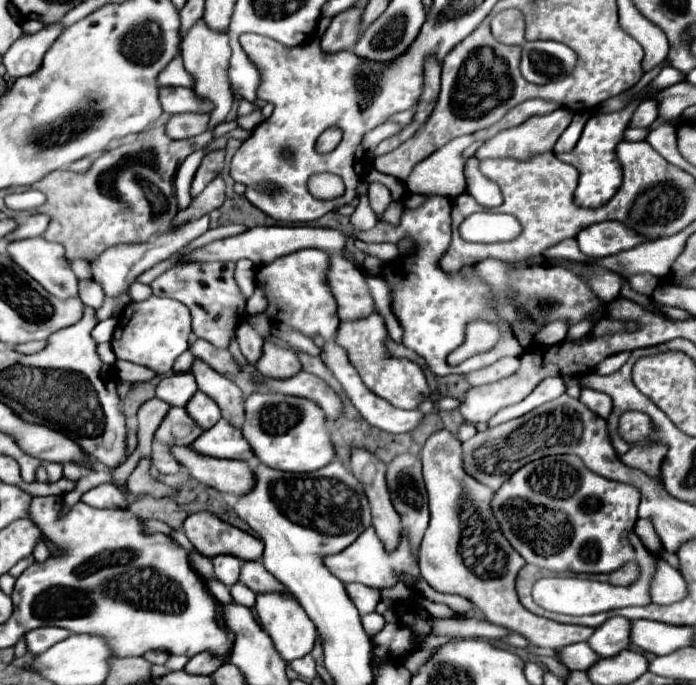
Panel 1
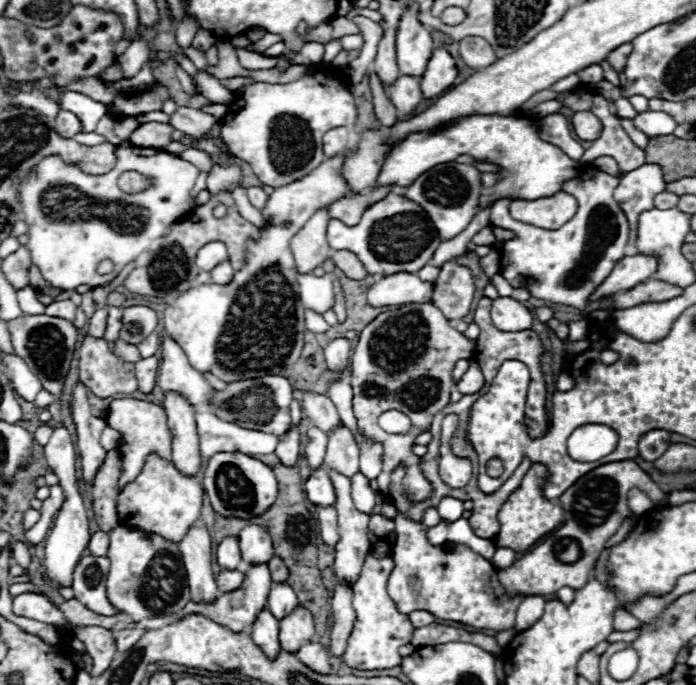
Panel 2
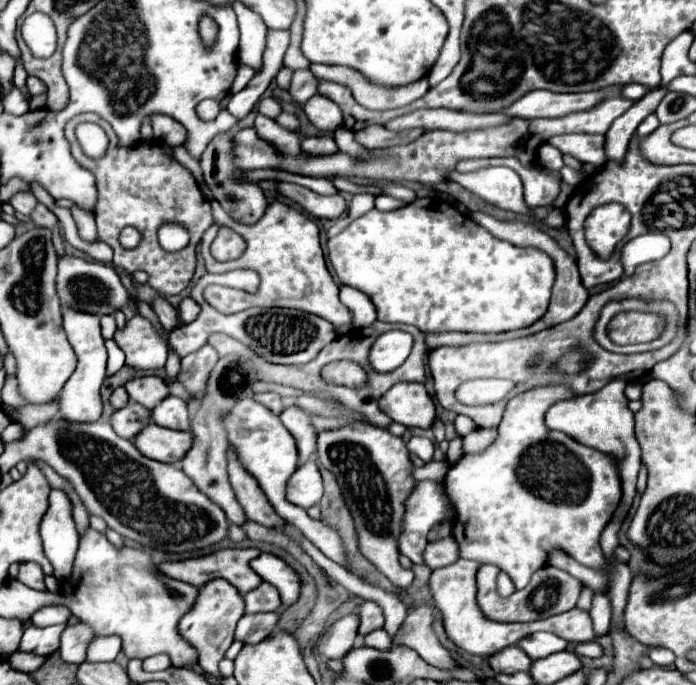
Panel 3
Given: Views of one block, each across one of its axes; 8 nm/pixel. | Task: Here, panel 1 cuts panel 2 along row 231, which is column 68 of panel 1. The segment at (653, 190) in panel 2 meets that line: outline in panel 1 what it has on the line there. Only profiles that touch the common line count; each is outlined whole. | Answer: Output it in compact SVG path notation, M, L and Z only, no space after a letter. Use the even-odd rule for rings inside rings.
M46 626L46 628L38 628L38 630L30 630L24 640L28 644L28 650L32 654L40 654L44 650L48 650L52 644L68 638L72 632L66 628L56 628L56 626Z

